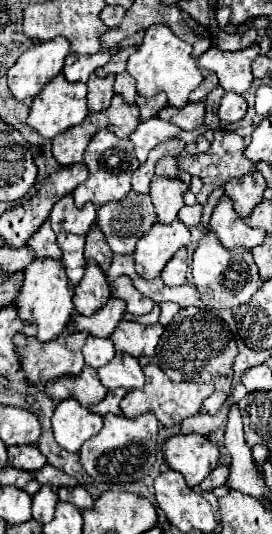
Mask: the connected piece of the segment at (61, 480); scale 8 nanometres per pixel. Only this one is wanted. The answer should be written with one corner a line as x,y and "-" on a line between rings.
44,465
42,469
34,471
32,475
34,475
34,479
36,479
38,483
50,485
52,489
58,489
58,487
76,487
76,485
78,485
78,481
76,481
74,477
66,475
64,471
56,469
56,467
52,467
52,465

